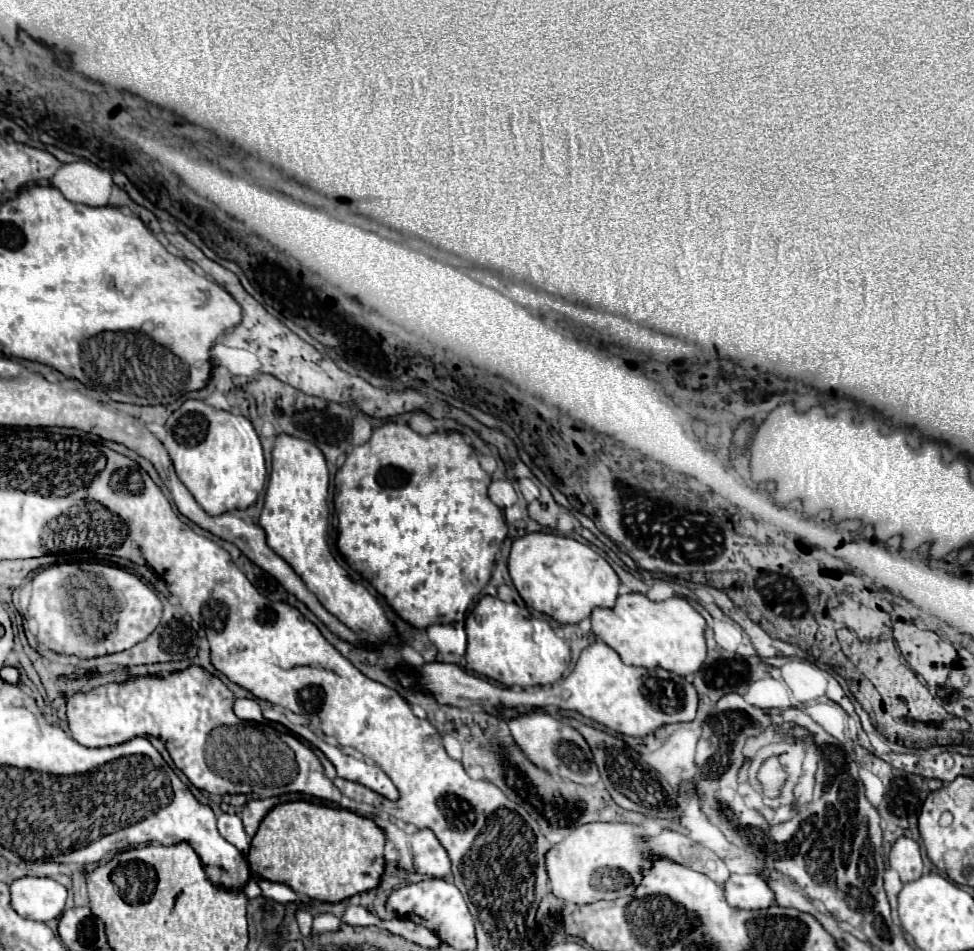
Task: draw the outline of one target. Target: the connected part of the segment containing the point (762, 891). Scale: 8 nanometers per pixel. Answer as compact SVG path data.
M731 874L727 882L721 884L729 906L743 910L759 910L775 904L775 896L767 882L757 874Z

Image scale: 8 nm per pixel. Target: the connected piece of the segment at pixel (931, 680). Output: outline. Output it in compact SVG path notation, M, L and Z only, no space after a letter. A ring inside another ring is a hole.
M895 622L893 638L907 664L915 674L923 676L929 688L945 684L951 666L957 662L957 650L949 642L909 622Z

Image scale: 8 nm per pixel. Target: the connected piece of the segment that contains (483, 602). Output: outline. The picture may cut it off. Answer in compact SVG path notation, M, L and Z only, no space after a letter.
M483 596L469 612L465 622L467 632L467 670L493 678L503 686L543 686L557 682L569 668L571 650L563 638L559 638L549 622L541 622L511 602L503 602L495 596Z

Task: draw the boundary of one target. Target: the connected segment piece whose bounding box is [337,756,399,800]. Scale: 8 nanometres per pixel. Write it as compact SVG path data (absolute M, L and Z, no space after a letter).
M345 756L345 768L337 768L337 776L363 784L375 792L379 792L381 796L389 798L389 800L397 800L399 792L395 788L395 784L389 780L389 776L373 762L367 760L357 760L353 756Z

